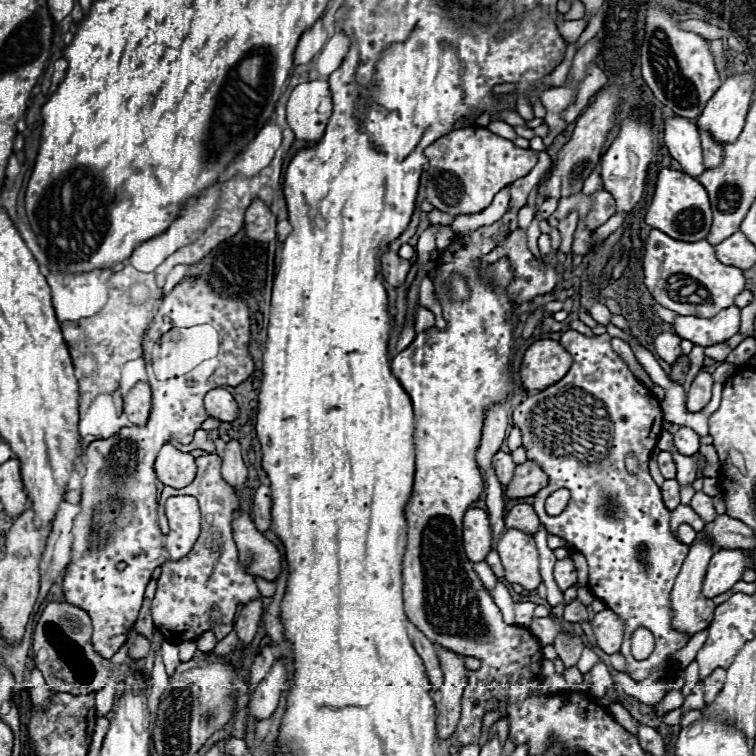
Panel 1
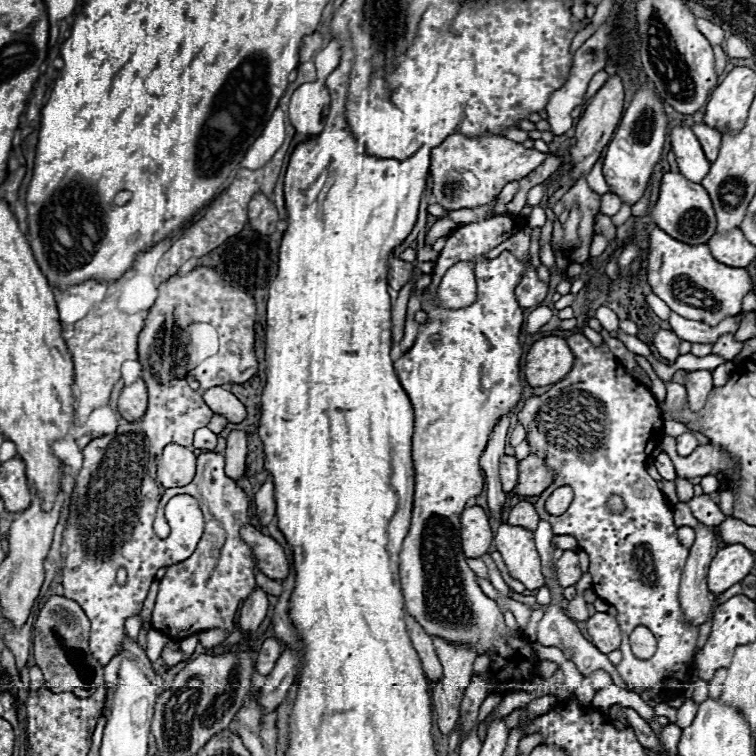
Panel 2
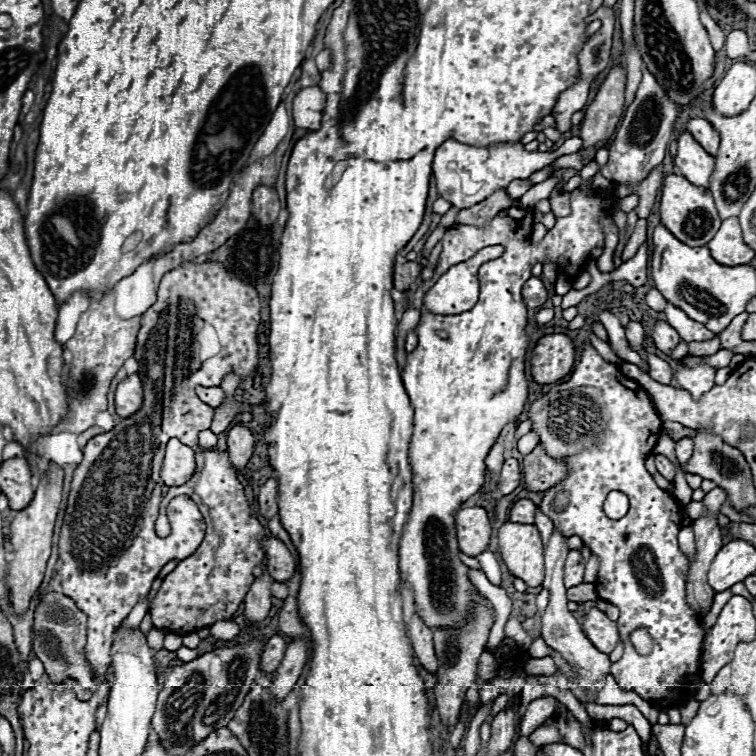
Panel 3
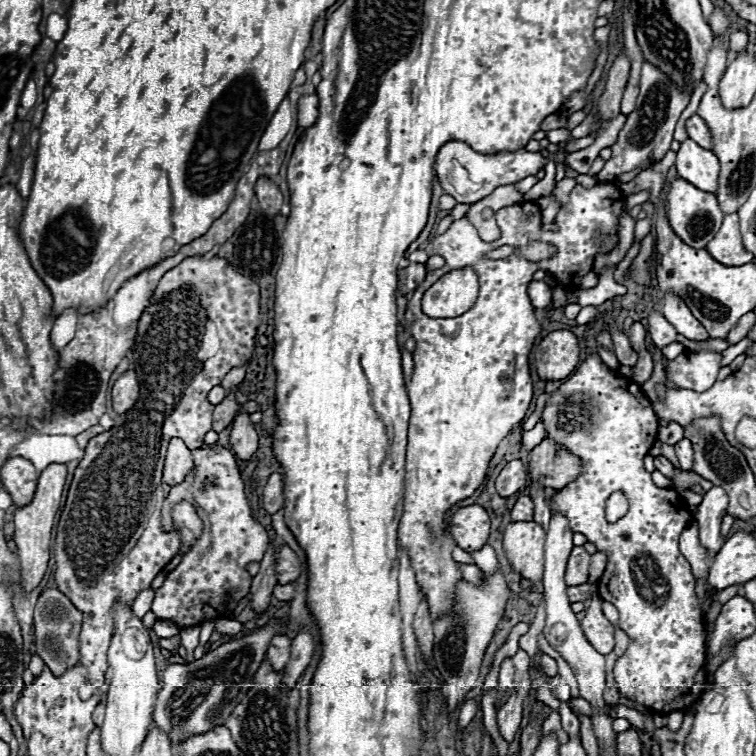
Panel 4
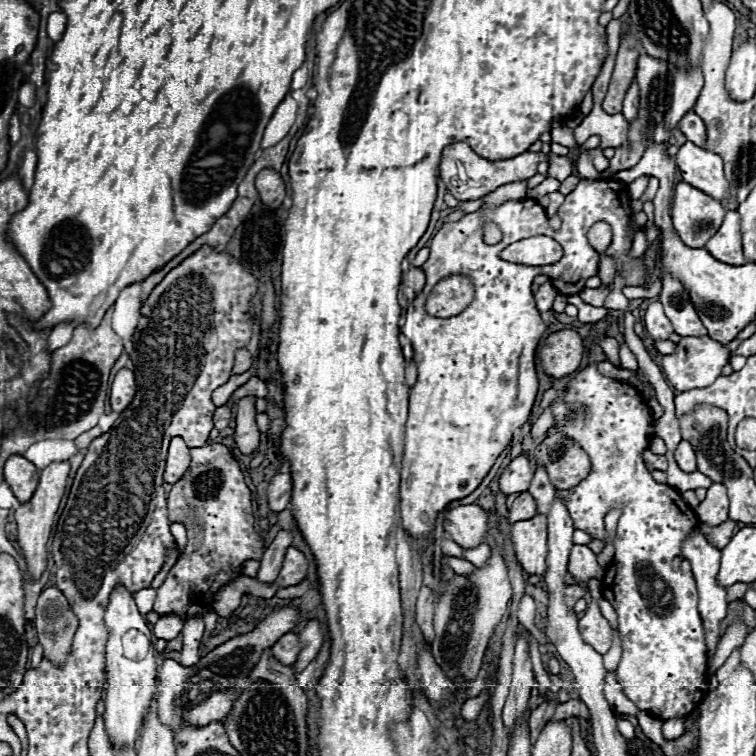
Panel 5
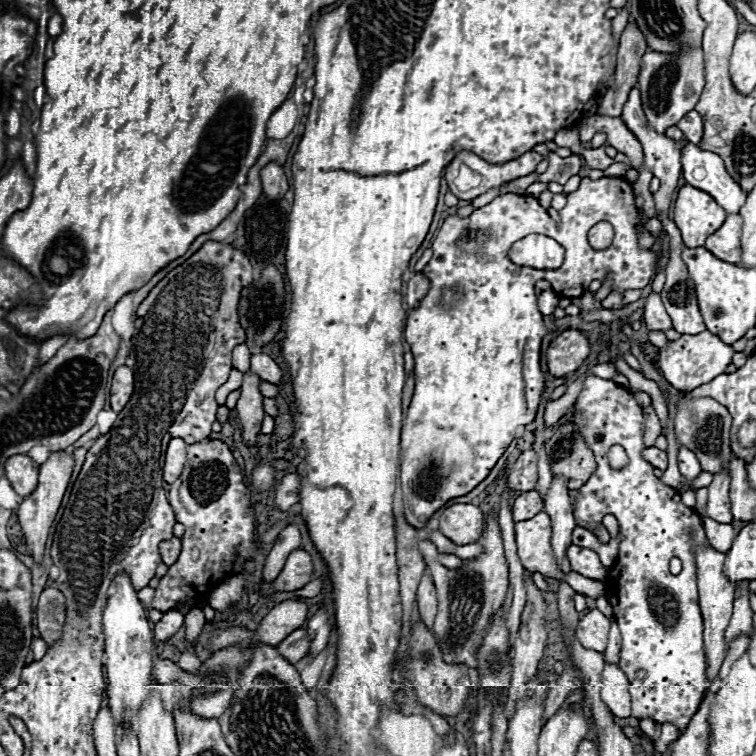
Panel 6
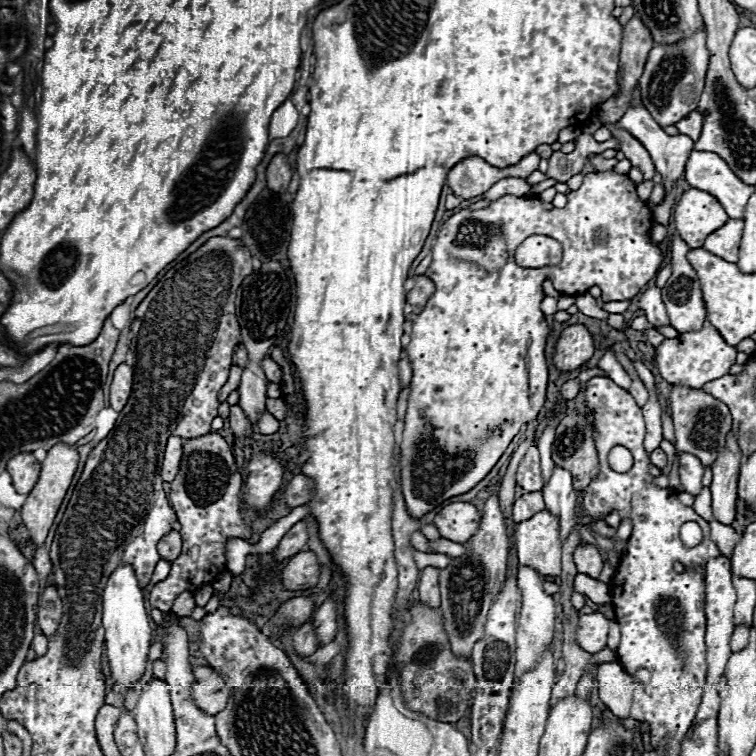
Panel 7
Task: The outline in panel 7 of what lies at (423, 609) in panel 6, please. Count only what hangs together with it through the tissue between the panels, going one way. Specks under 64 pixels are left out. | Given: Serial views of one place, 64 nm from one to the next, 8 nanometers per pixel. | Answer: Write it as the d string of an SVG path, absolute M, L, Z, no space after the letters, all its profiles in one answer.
M428 566L422 570L420 582L418 582L418 594L420 602L424 606L430 606L432 610L440 606L440 590L438 590L438 568Z

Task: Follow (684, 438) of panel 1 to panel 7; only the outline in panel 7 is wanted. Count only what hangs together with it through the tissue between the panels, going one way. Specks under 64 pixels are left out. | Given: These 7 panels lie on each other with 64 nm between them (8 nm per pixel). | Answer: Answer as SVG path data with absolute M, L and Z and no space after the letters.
M682 452L678 460L680 460L680 482L682 482L682 490L690 492L694 496L700 494L704 466L700 464L700 460L694 454L688 454L688 452Z

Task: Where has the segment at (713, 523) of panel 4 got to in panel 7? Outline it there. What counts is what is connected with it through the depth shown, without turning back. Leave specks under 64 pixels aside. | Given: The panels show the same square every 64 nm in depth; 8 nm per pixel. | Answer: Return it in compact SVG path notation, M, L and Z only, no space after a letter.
M730 432L726 438L726 448L718 456L712 472L712 514L722 524L732 524L736 516L736 480L742 454L736 444L736 436Z

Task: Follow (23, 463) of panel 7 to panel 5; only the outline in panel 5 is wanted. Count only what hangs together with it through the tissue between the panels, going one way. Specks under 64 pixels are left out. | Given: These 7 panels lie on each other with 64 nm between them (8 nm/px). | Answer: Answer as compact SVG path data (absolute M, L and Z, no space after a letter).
M14 454L6 460L4 466L4 480L18 498L18 502L28 502L30 494L34 494L38 486L38 470L26 458Z

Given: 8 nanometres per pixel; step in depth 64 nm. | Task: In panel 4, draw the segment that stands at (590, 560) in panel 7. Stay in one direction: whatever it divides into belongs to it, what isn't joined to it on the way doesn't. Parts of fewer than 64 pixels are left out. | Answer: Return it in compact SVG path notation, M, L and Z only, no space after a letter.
M574 546L566 566L566 584L568 586L584 584L588 580L588 564L590 564L590 554L582 546Z

